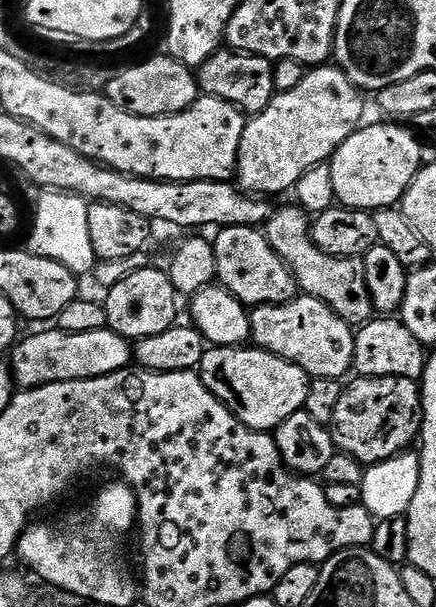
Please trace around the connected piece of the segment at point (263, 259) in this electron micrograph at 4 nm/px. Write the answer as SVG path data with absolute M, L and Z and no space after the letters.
M238 224L233 228L222 228L216 233L213 249L220 287L227 289L240 304L285 304L299 294L296 278L283 262L283 258L274 254L264 231Z

